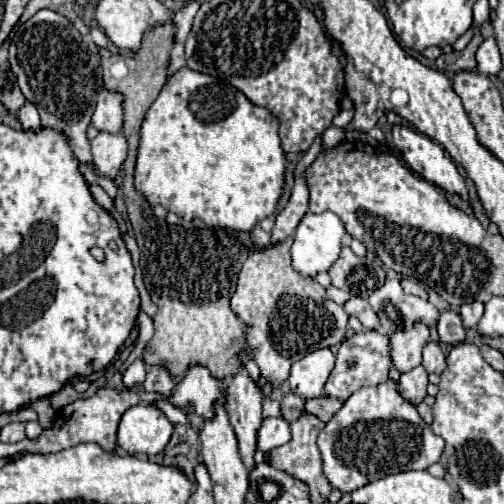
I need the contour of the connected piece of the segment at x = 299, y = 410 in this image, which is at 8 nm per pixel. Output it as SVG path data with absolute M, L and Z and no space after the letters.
M288 390L288 392L282 392L280 412L282 412L282 418L284 418L284 420L296 422L296 418L304 416L304 400L302 400L300 396L292 394L290 390Z

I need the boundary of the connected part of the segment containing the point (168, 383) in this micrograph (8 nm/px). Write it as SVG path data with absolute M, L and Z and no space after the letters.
M150 366L142 386L146 390L152 390L152 392L172 392L174 380L172 380L170 372L164 366Z

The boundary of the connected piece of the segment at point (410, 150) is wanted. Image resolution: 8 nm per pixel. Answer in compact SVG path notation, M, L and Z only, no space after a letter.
M394 126L392 138L394 146L402 152L402 158L416 174L440 186L444 192L452 192L464 198L468 196L464 178L458 174L456 164L438 142L418 134L408 126Z

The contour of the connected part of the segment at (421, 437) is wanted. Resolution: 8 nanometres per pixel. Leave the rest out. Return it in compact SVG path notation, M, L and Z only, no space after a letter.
M386 380L376 388L354 392L318 436L318 448L330 484L342 492L352 492L388 474L426 470L440 460L444 440L430 430L416 406L400 396L396 382Z

